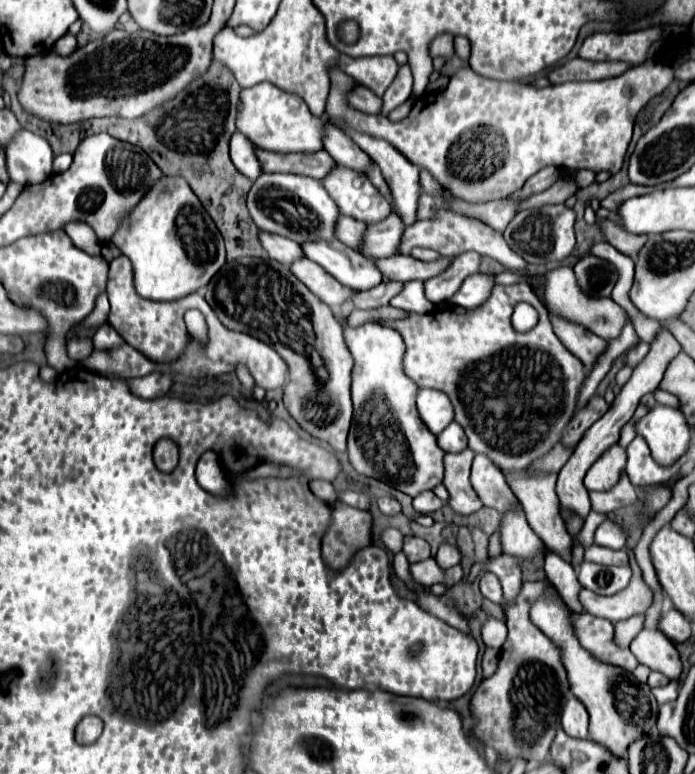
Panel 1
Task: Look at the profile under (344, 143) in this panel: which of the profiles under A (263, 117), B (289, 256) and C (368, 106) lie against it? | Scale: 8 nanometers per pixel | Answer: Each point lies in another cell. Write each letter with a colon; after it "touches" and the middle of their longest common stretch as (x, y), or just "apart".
A: touches (324, 135)
B: apart
C: apart

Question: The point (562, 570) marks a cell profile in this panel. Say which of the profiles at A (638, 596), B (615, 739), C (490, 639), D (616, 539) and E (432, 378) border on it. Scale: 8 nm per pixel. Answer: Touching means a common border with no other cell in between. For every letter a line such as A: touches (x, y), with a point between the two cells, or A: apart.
A: touches (579, 600)
B: touches (559, 596)
C: apart
D: apart
E: touches (559, 555)

